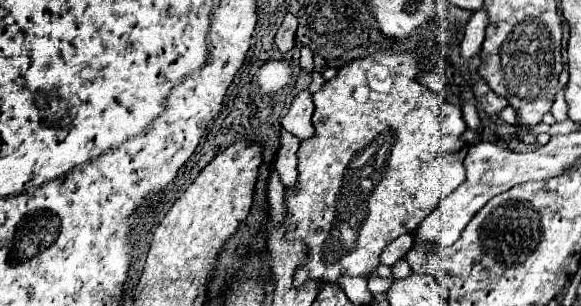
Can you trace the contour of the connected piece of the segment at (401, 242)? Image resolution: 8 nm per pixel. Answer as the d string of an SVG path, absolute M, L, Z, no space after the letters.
M403 234L403 236L399 236L399 238L393 240L393 242L385 248L385 252L381 254L381 264L393 266L397 260L401 260L401 258L405 256L405 252L411 248L411 244L413 244L411 234Z

